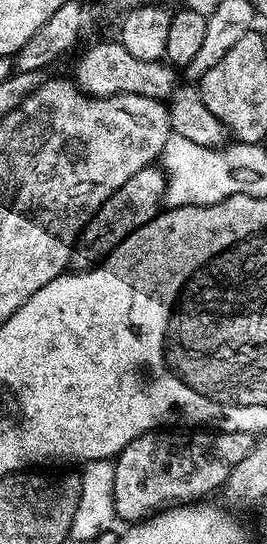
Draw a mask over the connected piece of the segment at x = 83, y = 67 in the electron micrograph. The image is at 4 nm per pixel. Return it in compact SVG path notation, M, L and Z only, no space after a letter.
M119 40L100 41L92 45L76 61L74 84L81 93L90 97L112 97L116 93L142 95L146 99L167 102L176 89L177 70L163 60L137 59L122 47Z

